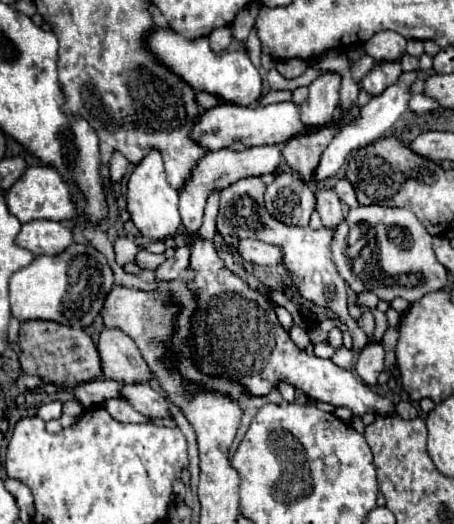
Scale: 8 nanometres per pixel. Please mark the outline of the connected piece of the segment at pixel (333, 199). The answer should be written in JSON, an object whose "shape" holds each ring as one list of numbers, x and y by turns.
{"shape":[[333,189,317,193,317,213,321,215,323,227,337,227,343,221,341,203]]}

